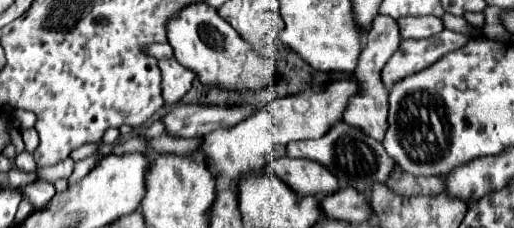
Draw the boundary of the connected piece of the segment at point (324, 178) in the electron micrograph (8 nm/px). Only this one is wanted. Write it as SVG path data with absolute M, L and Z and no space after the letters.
M280 157L268 165L268 169L278 175L288 187L298 195L328 195L338 189L338 179L320 163L310 159L290 159Z

